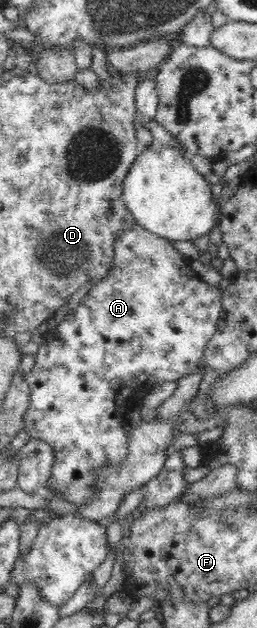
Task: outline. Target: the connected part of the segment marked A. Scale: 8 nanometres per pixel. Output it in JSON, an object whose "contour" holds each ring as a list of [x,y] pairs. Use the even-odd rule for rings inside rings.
{"contour":[[[136,224],[133,229],[117,237],[114,244],[114,263],[109,276],[94,284],[81,303],[71,311],[66,318],[49,334],[46,335],[45,343],[38,347],[35,367],[30,374],[24,375],[25,382],[30,389],[30,404],[26,409],[22,426],[29,431],[30,439],[40,439],[48,443],[54,451],[54,464],[48,479],[50,491],[56,495],[62,495],[69,503],[83,508],[87,503],[93,501],[97,493],[97,483],[99,483],[99,473],[101,469],[107,467],[117,467],[129,453],[127,443],[129,443],[128,412],[135,406],[141,406],[141,401],[156,385],[165,382],[178,383],[183,377],[190,375],[199,365],[202,353],[208,341],[215,333],[218,317],[221,315],[223,290],[219,286],[211,286],[204,282],[200,275],[196,274],[187,263],[187,257],[181,255],[168,240],[155,236],[150,231],[145,230],[141,225]]]}

